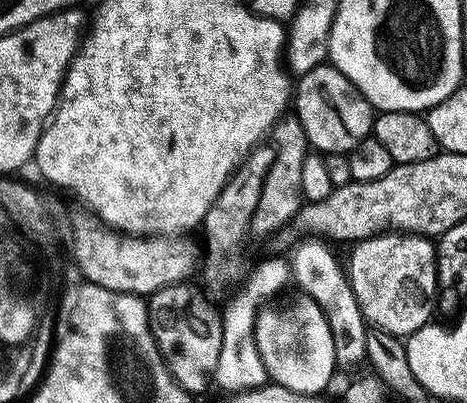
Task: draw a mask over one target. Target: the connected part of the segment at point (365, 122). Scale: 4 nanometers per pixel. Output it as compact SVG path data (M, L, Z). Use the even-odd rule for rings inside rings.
M333 64L312 68L297 79L292 94L292 106L309 145L315 151L327 154L349 155L356 144L373 131L376 111L370 101L342 75Z

